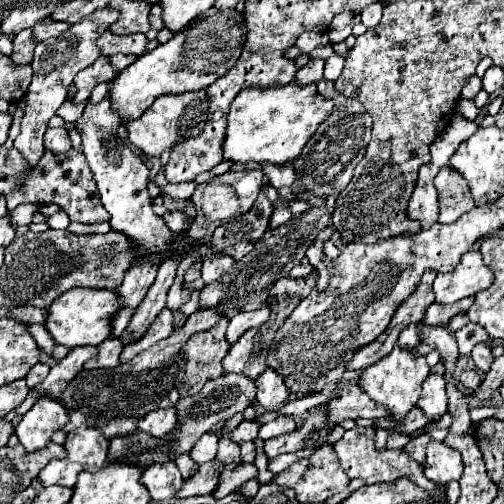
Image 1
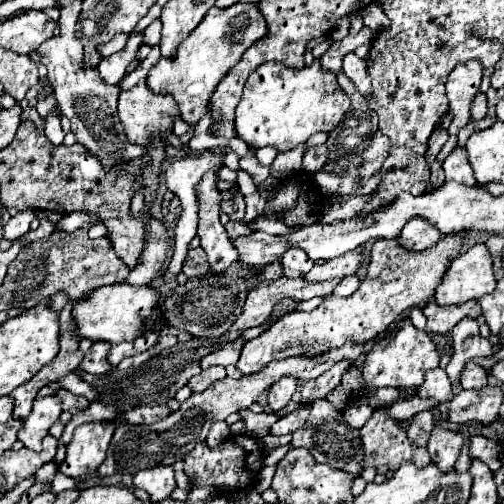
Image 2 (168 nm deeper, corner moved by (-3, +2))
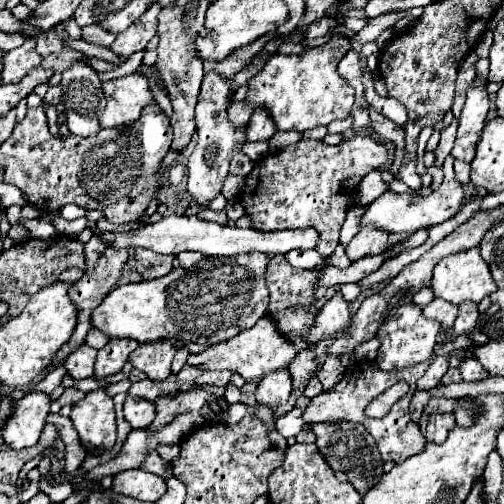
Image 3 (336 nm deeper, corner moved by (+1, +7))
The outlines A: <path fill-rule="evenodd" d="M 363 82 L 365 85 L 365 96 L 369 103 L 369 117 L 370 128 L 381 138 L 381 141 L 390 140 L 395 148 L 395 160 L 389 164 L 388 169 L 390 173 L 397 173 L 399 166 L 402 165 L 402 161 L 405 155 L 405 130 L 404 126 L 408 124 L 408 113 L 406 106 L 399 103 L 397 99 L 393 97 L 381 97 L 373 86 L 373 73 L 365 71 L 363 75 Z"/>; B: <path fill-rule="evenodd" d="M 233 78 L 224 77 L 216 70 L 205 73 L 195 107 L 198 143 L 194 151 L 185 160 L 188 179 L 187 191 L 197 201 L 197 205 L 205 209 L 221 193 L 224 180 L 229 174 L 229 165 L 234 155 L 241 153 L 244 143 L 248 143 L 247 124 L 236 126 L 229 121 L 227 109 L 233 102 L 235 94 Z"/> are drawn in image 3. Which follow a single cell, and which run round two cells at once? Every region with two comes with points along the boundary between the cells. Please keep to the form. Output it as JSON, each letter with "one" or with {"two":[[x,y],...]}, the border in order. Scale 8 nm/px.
{"A":{"two":[[369,106],[374,105],[403,128]]},"B":"one"}

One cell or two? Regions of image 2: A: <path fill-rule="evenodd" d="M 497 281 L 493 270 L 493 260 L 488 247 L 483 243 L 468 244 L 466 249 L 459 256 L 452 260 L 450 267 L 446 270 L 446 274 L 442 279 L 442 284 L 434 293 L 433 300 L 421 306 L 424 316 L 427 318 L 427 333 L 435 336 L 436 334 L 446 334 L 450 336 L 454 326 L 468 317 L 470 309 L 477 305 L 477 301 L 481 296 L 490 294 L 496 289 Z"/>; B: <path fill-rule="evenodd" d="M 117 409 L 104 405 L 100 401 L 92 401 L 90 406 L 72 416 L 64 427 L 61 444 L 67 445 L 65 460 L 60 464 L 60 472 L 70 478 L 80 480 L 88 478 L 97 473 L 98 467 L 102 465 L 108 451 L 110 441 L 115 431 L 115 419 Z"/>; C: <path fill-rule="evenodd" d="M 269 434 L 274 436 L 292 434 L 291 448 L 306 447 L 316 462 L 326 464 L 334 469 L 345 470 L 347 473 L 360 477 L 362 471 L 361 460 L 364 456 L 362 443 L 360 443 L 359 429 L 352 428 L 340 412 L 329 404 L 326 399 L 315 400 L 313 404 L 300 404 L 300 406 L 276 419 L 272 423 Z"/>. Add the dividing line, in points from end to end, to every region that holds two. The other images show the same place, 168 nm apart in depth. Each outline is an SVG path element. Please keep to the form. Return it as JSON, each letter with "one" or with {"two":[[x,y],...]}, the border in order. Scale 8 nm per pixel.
{"A":{"two":[[433,300],[440,305],[460,304],[469,299],[476,301]]},"B":{"two":[[113,421],[99,420],[81,423],[72,432],[68,444]]},"C":{"two":[[310,405],[308,417],[304,424],[292,434]]}}

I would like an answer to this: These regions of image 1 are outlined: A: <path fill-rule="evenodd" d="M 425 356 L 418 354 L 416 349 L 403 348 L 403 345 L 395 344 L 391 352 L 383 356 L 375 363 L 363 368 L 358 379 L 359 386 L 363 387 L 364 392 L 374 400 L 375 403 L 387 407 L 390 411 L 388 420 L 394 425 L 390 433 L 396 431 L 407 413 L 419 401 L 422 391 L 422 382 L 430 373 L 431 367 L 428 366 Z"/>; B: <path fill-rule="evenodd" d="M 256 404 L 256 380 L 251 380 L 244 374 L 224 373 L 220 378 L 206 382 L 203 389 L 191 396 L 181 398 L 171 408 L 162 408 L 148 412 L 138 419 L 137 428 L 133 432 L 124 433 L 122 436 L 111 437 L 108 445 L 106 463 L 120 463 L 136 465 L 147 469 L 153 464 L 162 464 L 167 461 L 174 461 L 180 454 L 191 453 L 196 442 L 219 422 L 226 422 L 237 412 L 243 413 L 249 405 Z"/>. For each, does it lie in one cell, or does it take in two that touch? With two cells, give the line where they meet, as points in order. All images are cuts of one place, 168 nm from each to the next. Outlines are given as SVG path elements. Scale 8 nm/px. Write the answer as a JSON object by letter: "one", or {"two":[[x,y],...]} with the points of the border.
{"A":"one","B":{"two":[[174,406],[175,429],[167,436],[163,438],[156,437],[137,427]]}}

